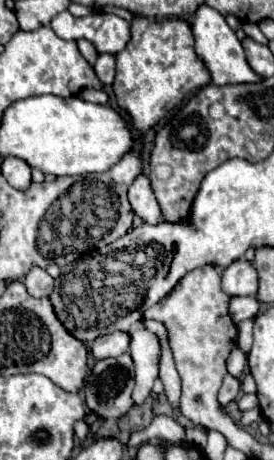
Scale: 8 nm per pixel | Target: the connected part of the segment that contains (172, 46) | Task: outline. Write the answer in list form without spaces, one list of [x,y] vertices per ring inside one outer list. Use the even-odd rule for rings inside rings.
[[[135,17],[131,21],[131,39],[127,47],[115,55],[115,59],[115,99],[117,105],[129,113],[139,133],[145,133],[147,129],[157,125],[167,115],[167,111],[181,103],[191,91],[201,89],[209,83],[209,73],[203,61],[195,55],[191,27],[181,19]]]

